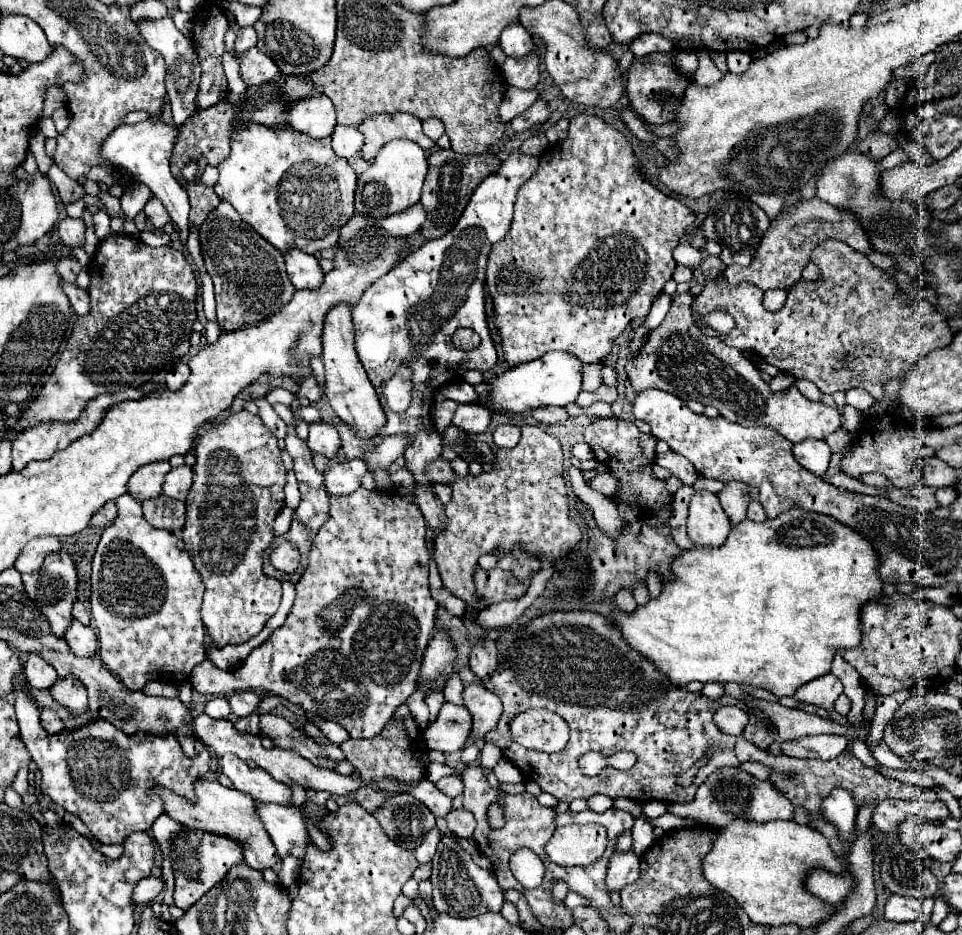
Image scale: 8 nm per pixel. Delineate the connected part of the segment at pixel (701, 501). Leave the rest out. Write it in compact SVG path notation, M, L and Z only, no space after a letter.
M695 492L689 502L687 534L695 546L721 546L731 530L731 522L713 492Z

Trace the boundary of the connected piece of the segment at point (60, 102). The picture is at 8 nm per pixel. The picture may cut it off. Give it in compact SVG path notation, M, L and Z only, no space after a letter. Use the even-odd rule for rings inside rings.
M49 86L47 94L45 94L45 104L43 104L43 112L39 118L49 118L53 114L53 110L65 106L65 92L59 90L59 86Z

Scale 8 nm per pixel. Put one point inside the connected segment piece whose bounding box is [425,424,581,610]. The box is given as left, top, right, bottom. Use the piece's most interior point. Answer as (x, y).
(523, 501)

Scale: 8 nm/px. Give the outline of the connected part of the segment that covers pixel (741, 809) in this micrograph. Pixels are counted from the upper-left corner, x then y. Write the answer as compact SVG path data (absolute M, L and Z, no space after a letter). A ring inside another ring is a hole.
M723 768L717 770L715 774L711 774L697 790L695 798L691 804L667 804L667 812L679 816L679 818L687 818L685 816L685 808L689 818L697 818L699 822L707 822L709 826L719 826L717 822L709 822L709 814L711 814L711 802L717 804L725 814L731 816L741 816L747 820L755 820L755 822L767 822L767 820L791 820L793 818L793 804L775 790L775 786L771 786L769 780L761 782L757 778L753 778L751 774L747 774L741 768Z

